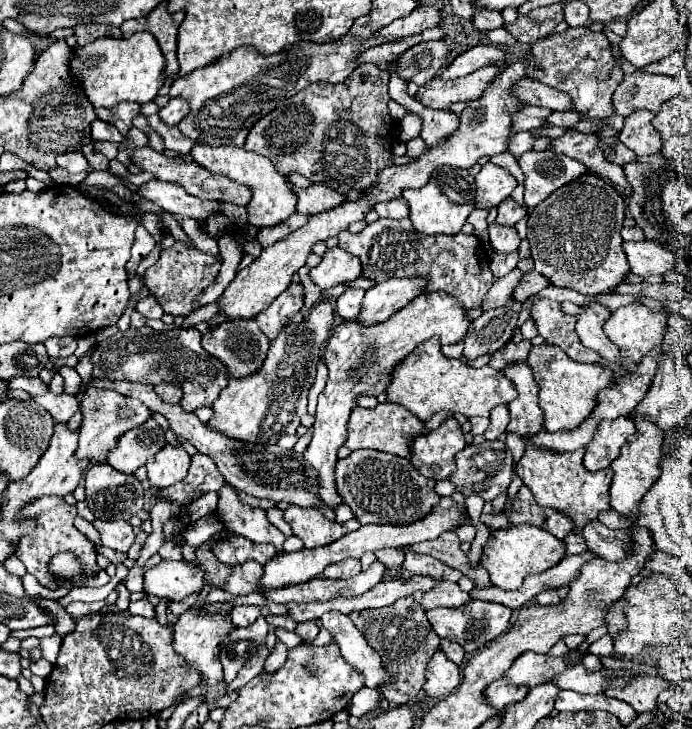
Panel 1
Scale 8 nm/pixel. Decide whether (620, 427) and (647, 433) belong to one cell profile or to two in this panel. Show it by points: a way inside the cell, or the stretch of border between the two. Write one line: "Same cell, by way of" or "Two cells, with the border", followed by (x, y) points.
Two cells, with the border (610, 469), (613, 460), (619, 457), (625, 442), (636, 432), (635, 424), (633, 424), (630, 416)

